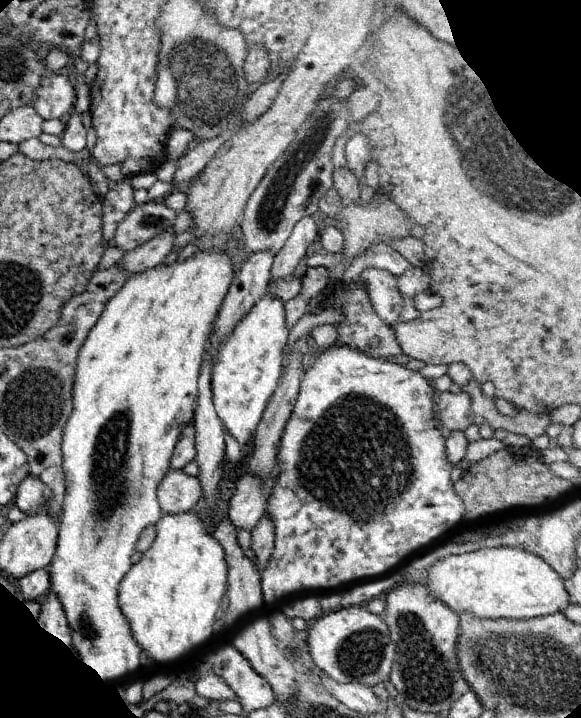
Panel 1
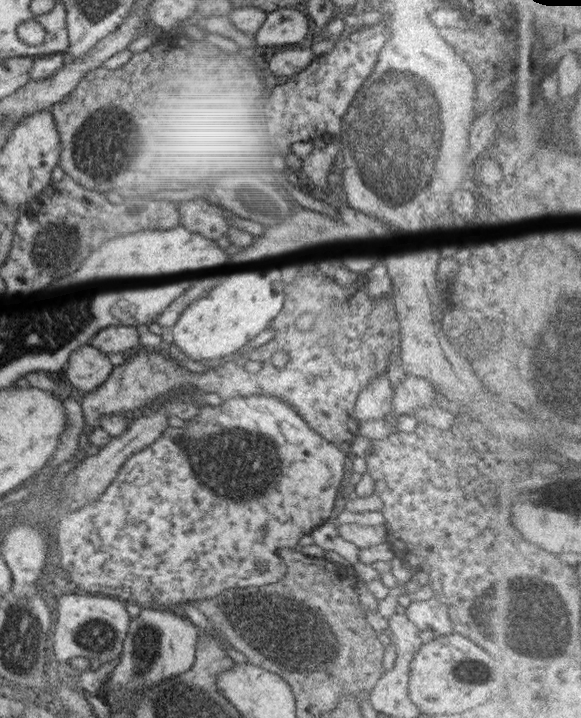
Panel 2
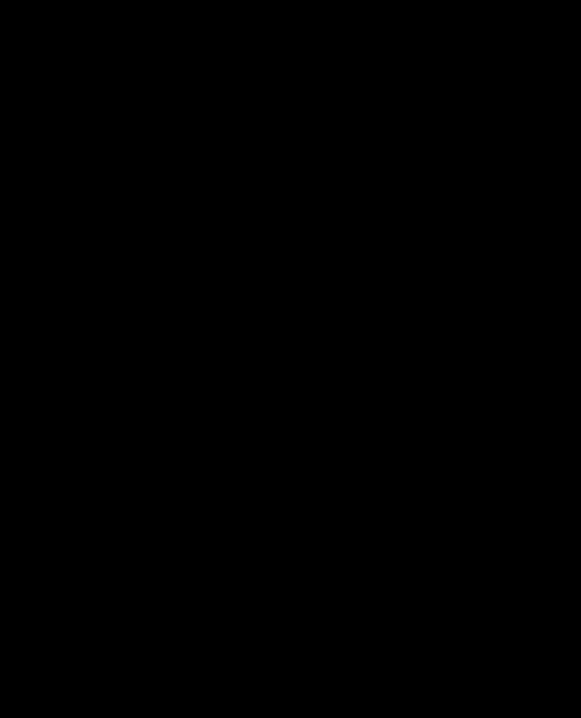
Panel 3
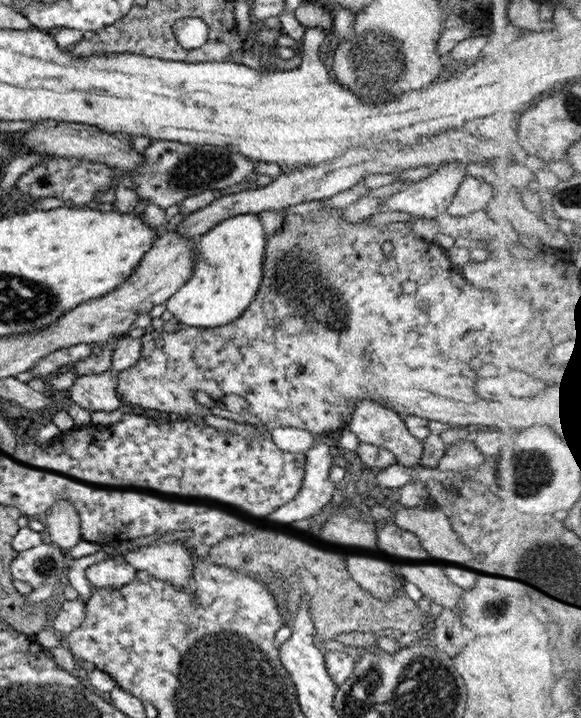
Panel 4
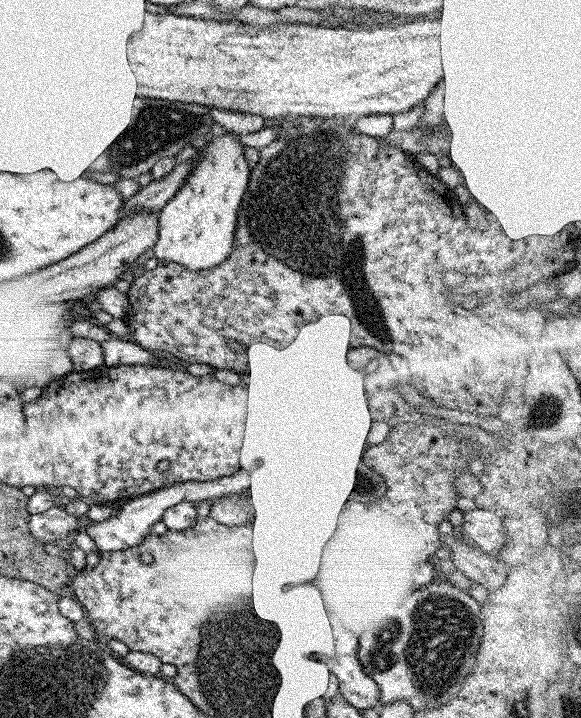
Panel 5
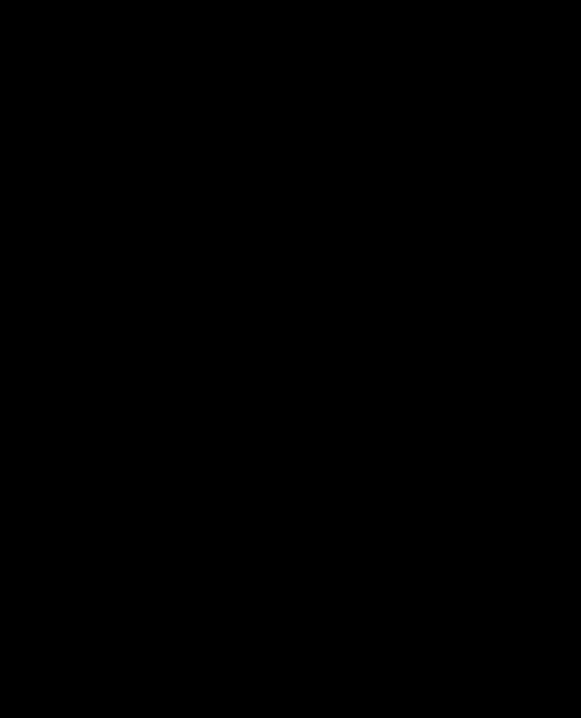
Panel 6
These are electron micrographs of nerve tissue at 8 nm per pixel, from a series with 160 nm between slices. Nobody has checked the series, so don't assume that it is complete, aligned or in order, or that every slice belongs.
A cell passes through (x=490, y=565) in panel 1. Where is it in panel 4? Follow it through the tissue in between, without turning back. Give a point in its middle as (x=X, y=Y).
(x=315, y=691)

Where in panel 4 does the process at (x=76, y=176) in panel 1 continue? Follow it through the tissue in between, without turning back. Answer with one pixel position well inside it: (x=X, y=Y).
(x=148, y=30)

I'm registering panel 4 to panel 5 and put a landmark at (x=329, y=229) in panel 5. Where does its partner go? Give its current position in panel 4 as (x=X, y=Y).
(x=339, y=284)

